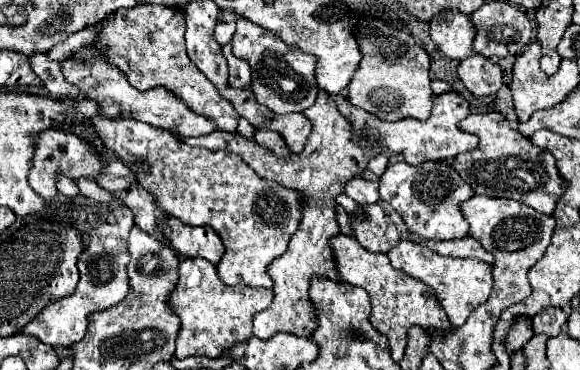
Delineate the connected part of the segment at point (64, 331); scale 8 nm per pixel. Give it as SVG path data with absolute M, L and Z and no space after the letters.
M117 206L113 212L115 212L117 222L115 224L103 222L97 228L93 228L87 248L79 256L77 266L81 272L81 280L79 280L79 286L75 288L75 294L65 296L59 302L47 306L47 310L43 310L39 318L35 318L35 322L29 322L29 326L23 328L23 334L37 336L41 342L53 348L71 346L73 342L85 336L89 314L115 306L127 296L127 290L129 290L129 278L125 270L129 262L127 236L129 236L129 230L133 228L133 212L127 206Z

